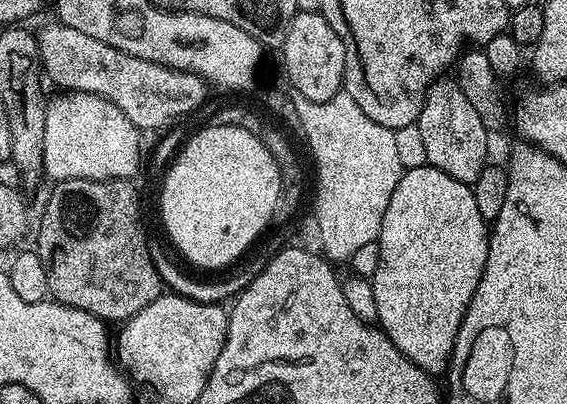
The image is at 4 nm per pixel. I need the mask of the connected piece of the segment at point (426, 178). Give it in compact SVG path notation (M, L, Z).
M428 164L404 171L395 186L391 200L387 203L386 211L383 212L382 228L376 238L376 244L379 248L379 268L375 268L371 279L375 292L375 308L377 309L379 329L389 337L391 344L395 344L395 348L399 348L399 352L403 356L407 356L407 360L411 360L411 364L419 364L419 368L423 368L431 375L441 376L449 369L449 358L455 348L455 340L461 327L461 321L471 304L471 296L475 296L475 288L479 288L479 280L483 276L483 268L487 264L489 231L490 227L483 220L483 216L479 216L473 187L463 184L459 180L451 180L451 176L447 176L447 172L439 172L439 168Z

